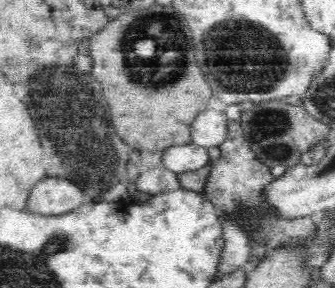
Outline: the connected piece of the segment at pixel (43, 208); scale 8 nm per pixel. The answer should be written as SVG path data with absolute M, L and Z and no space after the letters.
M44 178L32 188L26 210L32 214L59 217L76 210L85 201L84 193L74 183L60 178Z

